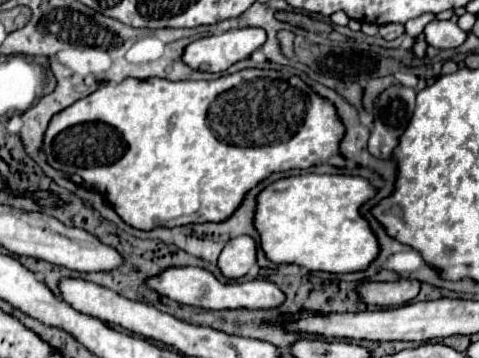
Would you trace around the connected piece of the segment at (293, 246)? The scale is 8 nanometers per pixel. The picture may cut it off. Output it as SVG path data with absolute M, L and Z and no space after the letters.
M301 174L269 184L257 198L255 214L265 256L275 264L299 264L335 274L367 270L381 248L359 210L375 194L375 186L359 176Z

